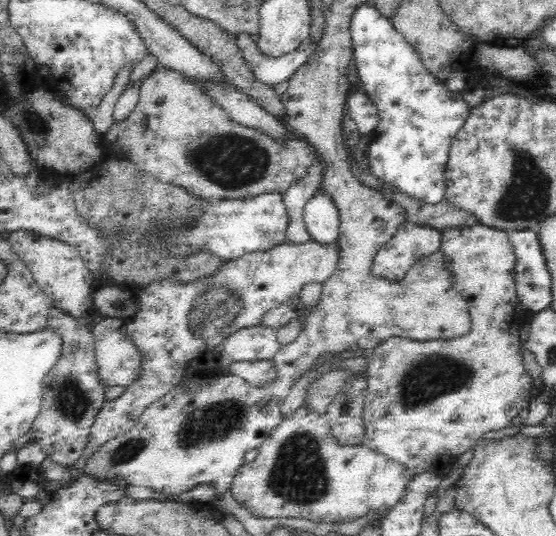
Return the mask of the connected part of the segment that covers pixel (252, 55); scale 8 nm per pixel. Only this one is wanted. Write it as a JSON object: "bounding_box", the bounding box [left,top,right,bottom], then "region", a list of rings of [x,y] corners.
{"bounding_box":[237,35,318,87],"region":[[[240,35],[237,37],[237,47],[241,52],[247,71],[253,78],[261,84],[274,87],[297,73],[297,70],[304,66],[309,56],[317,50],[318,42],[308,39],[304,41],[296,50],[289,54],[273,58],[266,56],[258,50],[258,45],[253,42],[250,35]]]}

